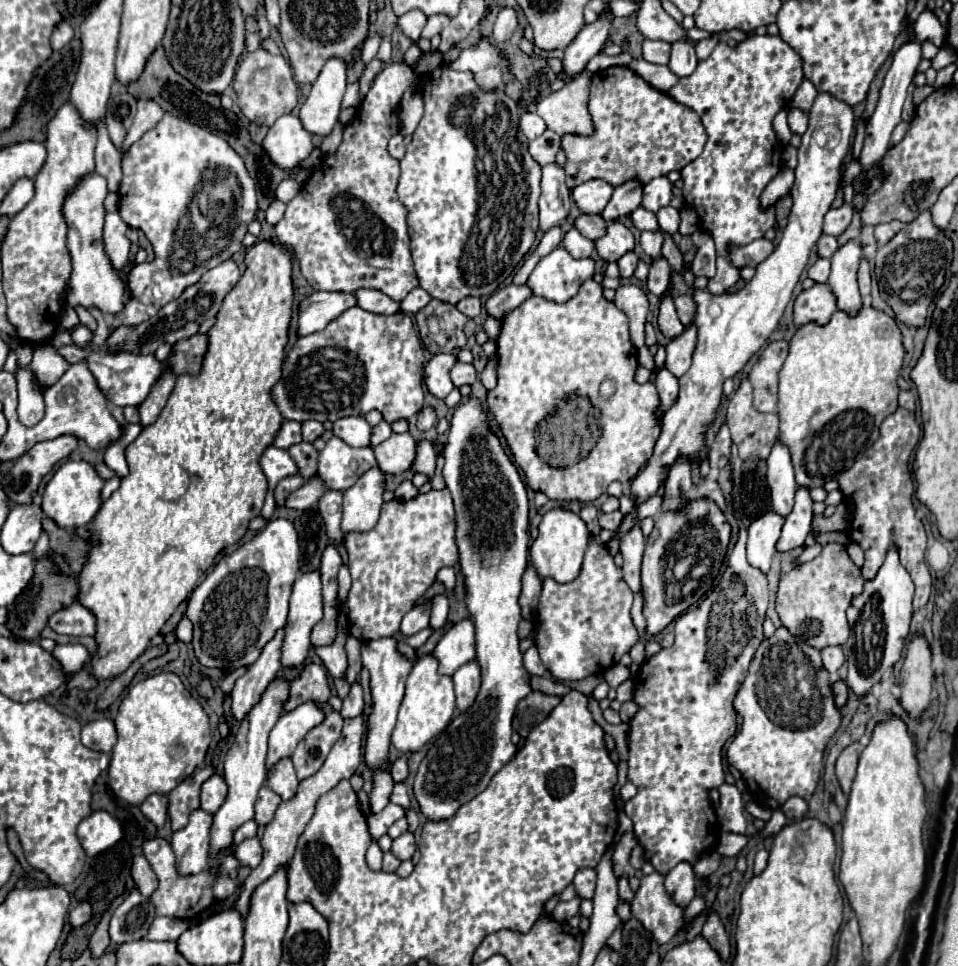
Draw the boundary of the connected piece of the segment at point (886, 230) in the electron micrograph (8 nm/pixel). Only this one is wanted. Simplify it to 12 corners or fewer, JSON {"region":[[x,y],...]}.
{"region":[[898,220],[888,224],[878,224],[874,236],[878,244],[886,244],[890,238],[902,230]]}

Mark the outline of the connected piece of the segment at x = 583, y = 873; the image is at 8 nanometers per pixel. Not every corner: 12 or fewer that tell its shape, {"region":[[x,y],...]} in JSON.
{"region":[[580,870],[574,878],[578,898],[592,898],[596,870]]}

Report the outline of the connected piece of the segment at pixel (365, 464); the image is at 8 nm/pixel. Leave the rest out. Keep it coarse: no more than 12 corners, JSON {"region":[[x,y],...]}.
{"region":[[330,438],[318,454],[328,490],[354,486],[376,466],[372,448]]}

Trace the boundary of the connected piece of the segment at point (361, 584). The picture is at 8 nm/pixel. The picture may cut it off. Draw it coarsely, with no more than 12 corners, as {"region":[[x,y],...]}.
{"region":[[448,488],[348,534],[350,634],[400,630],[458,562]]}

